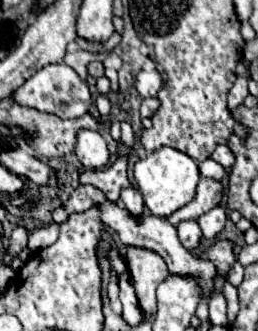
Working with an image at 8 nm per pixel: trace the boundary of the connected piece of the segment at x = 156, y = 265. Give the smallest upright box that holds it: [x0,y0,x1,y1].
[127,247,169,315]

